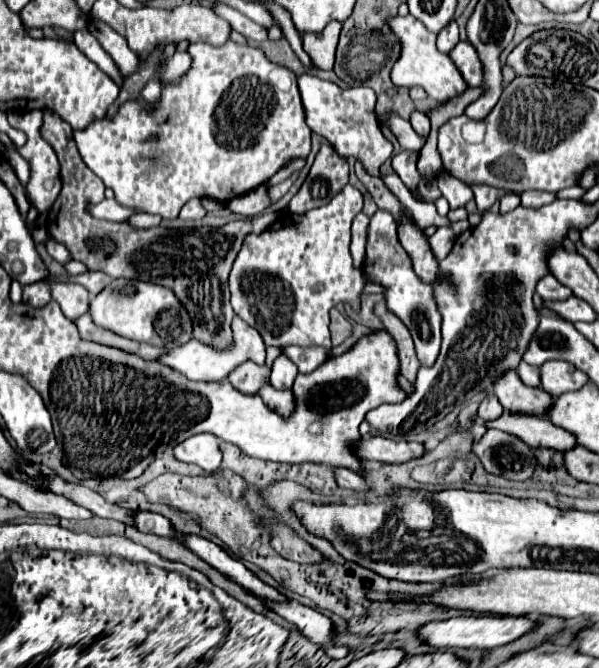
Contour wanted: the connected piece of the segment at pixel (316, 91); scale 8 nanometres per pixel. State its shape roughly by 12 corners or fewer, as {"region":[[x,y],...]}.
{"region":[[298,77],[306,125],[370,175],[392,155],[370,87]]}

